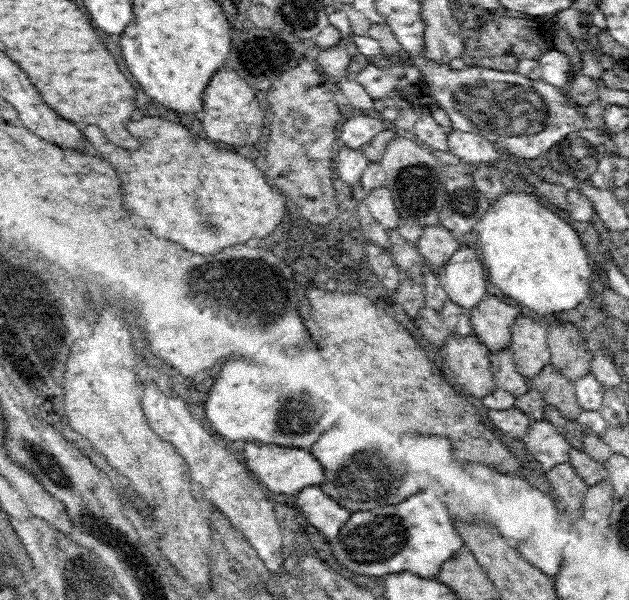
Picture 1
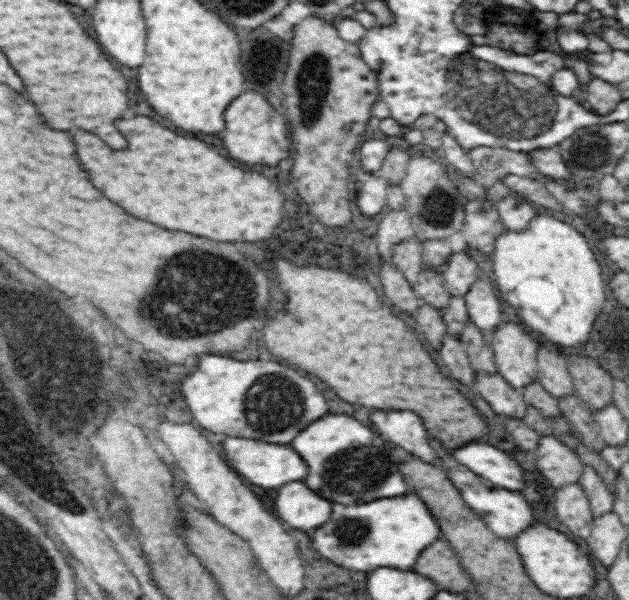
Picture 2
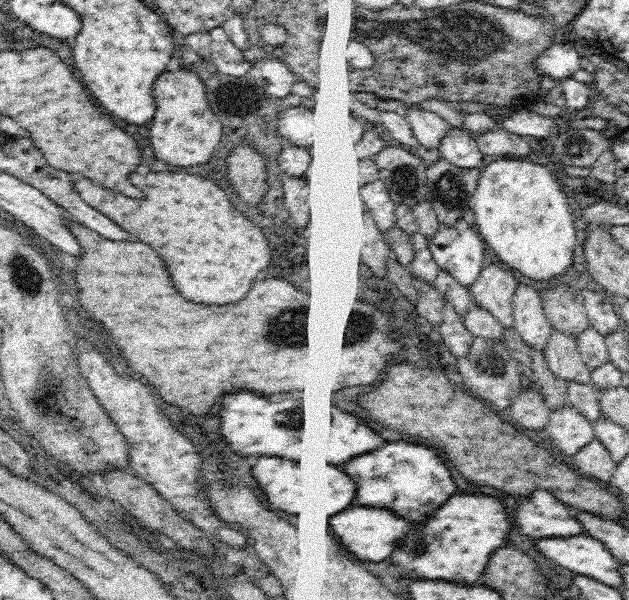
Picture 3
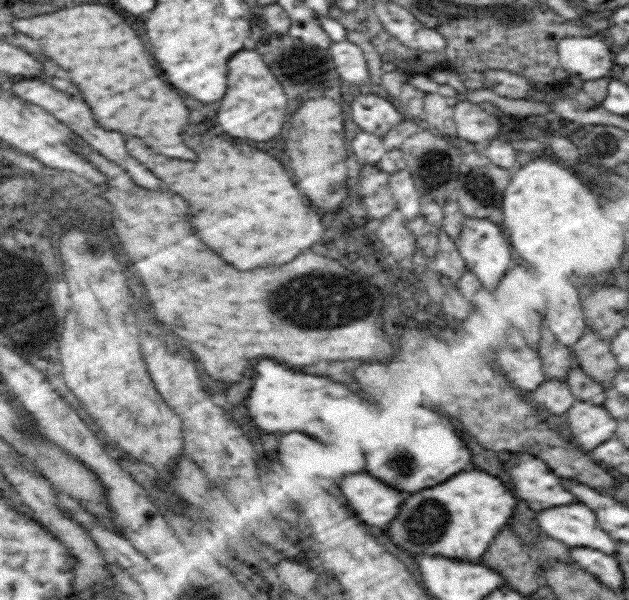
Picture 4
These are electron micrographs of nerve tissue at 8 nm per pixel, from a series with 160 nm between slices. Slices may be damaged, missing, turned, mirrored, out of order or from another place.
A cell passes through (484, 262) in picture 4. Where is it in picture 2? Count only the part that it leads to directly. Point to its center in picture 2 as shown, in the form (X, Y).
(484, 307)

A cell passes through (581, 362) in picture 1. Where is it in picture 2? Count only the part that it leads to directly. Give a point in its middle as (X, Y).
(593, 386)

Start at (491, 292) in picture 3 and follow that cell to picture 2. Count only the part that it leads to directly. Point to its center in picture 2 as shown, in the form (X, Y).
(515, 354)

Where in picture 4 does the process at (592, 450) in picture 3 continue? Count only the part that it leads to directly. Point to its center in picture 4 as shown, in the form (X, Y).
(611, 454)

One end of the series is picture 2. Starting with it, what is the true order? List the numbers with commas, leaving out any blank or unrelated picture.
2, 1, 4, 3

